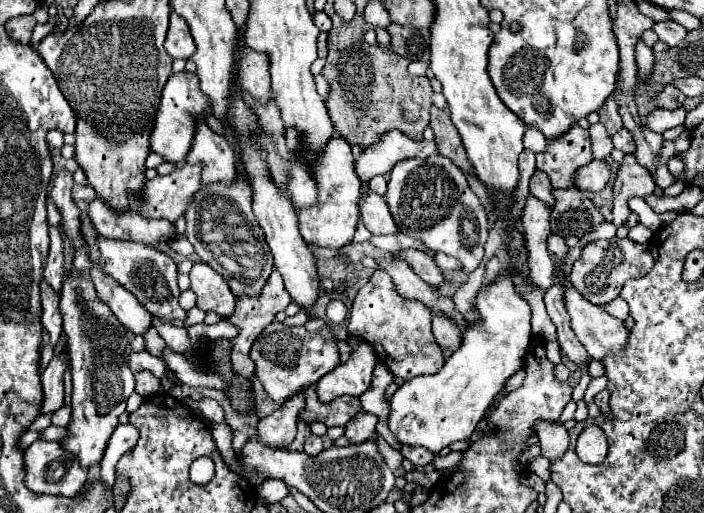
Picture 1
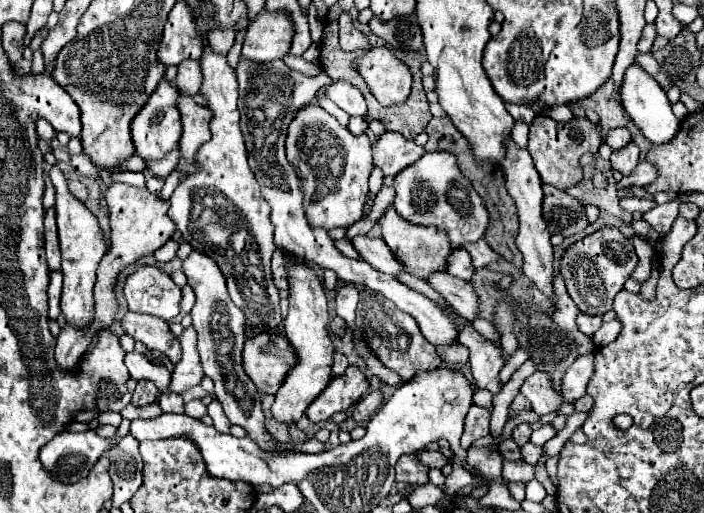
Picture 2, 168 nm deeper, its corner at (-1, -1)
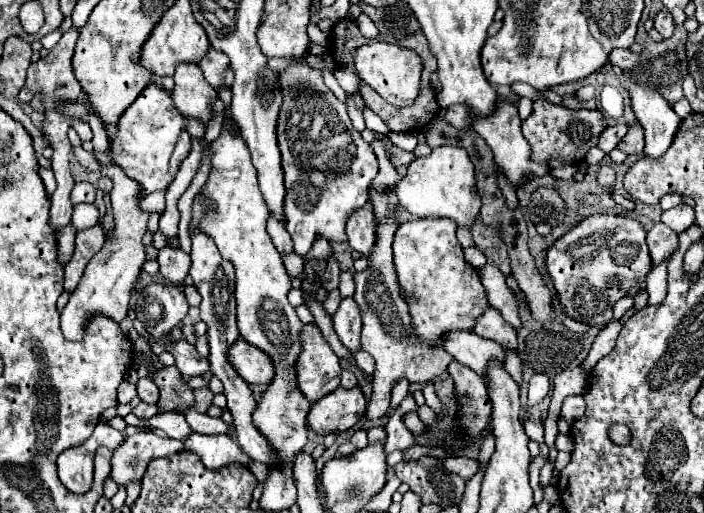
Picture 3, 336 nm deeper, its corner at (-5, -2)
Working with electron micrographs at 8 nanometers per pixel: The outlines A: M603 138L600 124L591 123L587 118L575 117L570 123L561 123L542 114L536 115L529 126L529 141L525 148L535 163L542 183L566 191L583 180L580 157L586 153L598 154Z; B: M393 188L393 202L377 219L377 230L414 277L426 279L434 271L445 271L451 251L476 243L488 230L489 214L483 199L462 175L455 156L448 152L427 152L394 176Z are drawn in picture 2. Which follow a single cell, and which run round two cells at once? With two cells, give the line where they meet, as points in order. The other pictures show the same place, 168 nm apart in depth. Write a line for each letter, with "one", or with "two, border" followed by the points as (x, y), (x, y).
A: one
B: two, border (392, 204), (393, 208), (407, 221), (419, 226), (432, 225), (442, 230), (453, 249)

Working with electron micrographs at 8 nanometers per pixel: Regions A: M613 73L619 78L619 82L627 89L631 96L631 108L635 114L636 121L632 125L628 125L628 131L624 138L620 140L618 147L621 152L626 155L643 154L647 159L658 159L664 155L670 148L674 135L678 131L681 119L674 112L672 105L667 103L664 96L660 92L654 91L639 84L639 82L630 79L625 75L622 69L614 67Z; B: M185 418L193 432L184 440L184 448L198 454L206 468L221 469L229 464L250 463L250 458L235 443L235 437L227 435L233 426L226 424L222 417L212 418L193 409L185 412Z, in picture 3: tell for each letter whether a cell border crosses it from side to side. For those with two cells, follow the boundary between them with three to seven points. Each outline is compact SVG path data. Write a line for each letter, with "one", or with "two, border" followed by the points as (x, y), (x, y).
A: two, border (637, 120), (644, 134), (642, 152)
B: two, border (193, 431), (208, 435), (226, 434)

